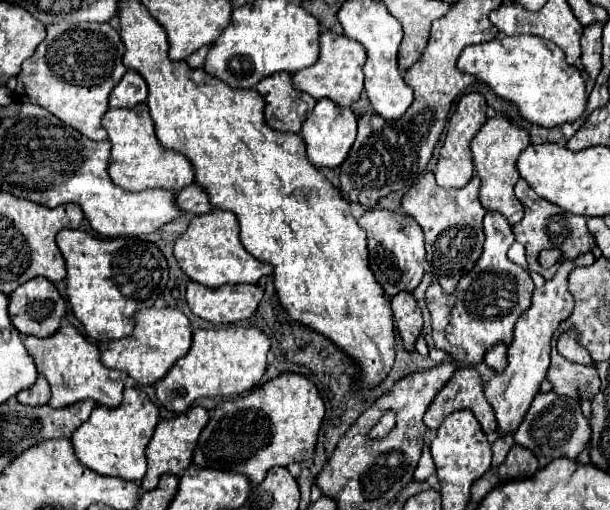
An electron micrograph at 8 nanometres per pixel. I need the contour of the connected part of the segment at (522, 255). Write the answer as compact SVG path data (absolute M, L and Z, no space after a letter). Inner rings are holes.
M514 242L508 251L508 258L518 266L527 269L526 252L524 246L518 242Z

